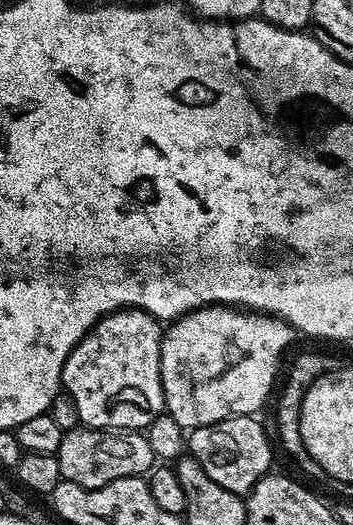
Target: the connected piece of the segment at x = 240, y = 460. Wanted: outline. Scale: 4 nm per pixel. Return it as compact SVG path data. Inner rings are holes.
M253 415L232 416L212 425L189 429L188 452L196 462L200 462L200 466L204 466L204 474L208 474L212 482L240 497L250 493L256 482L271 471L270 440L261 422Z

